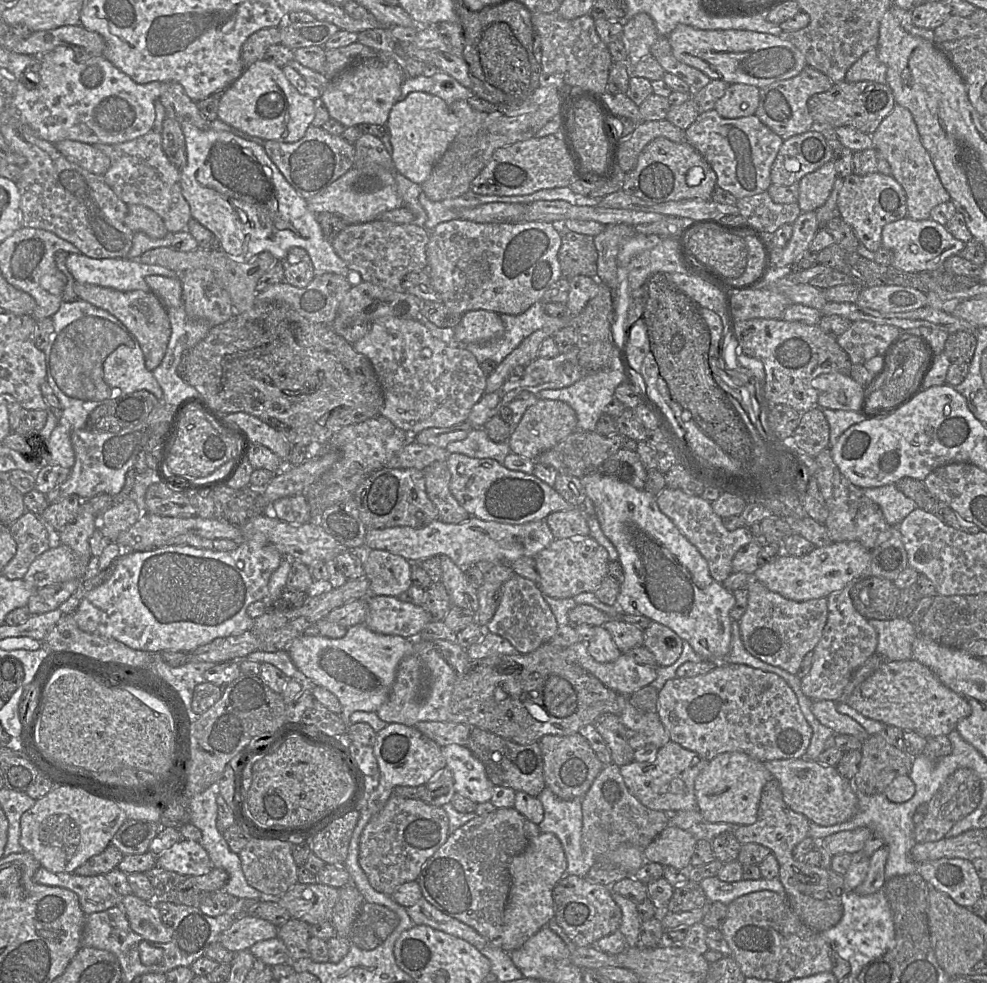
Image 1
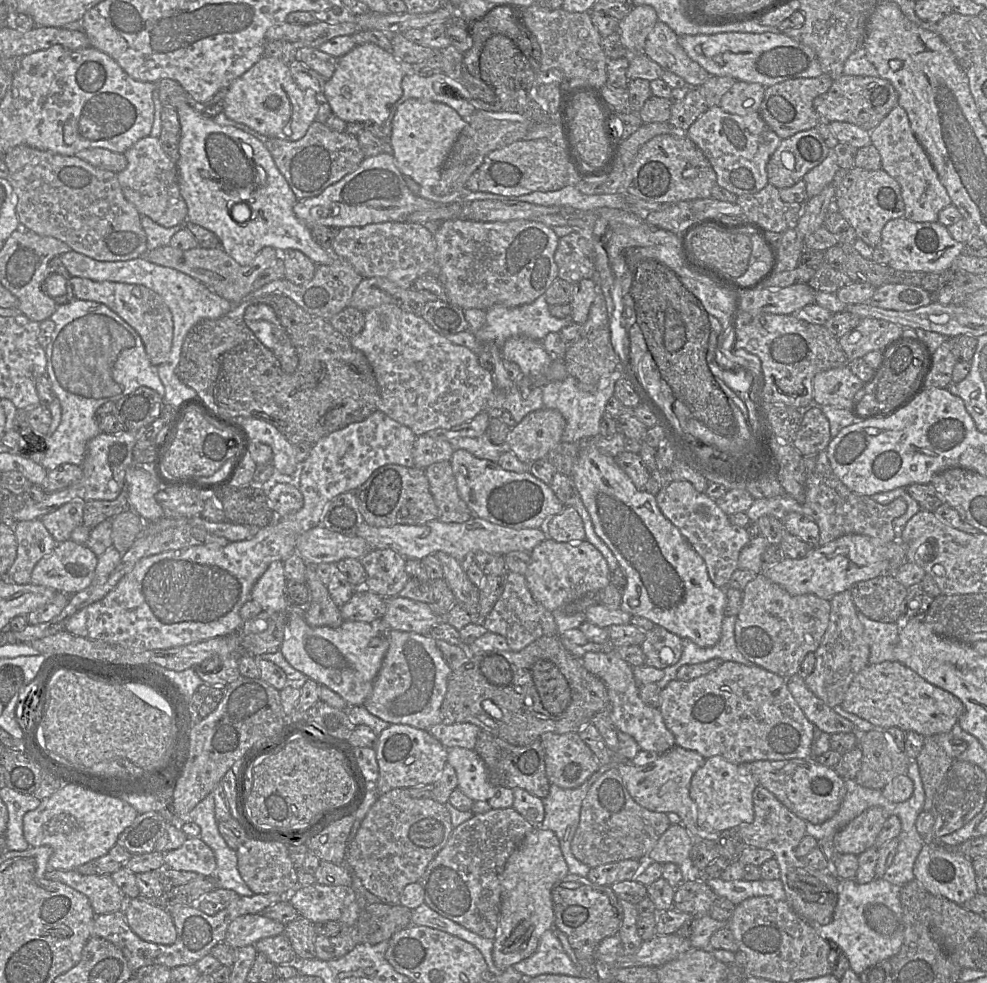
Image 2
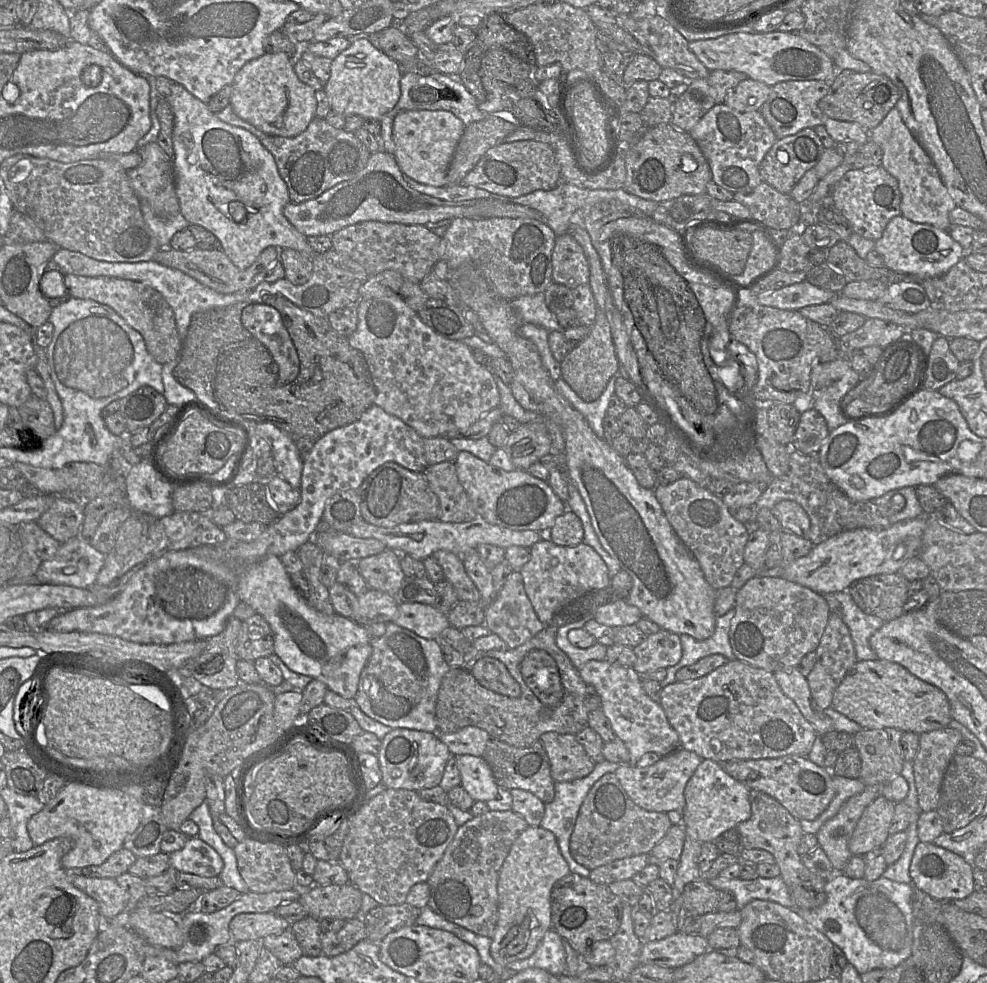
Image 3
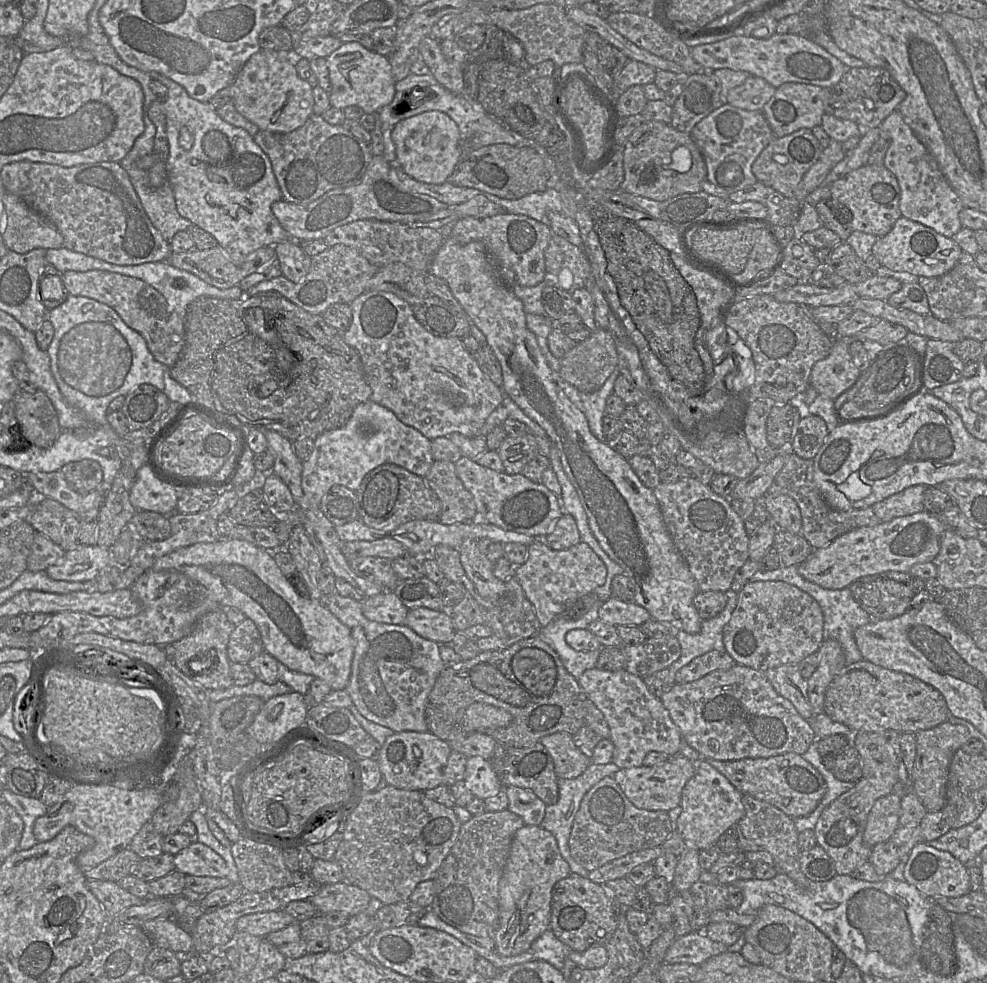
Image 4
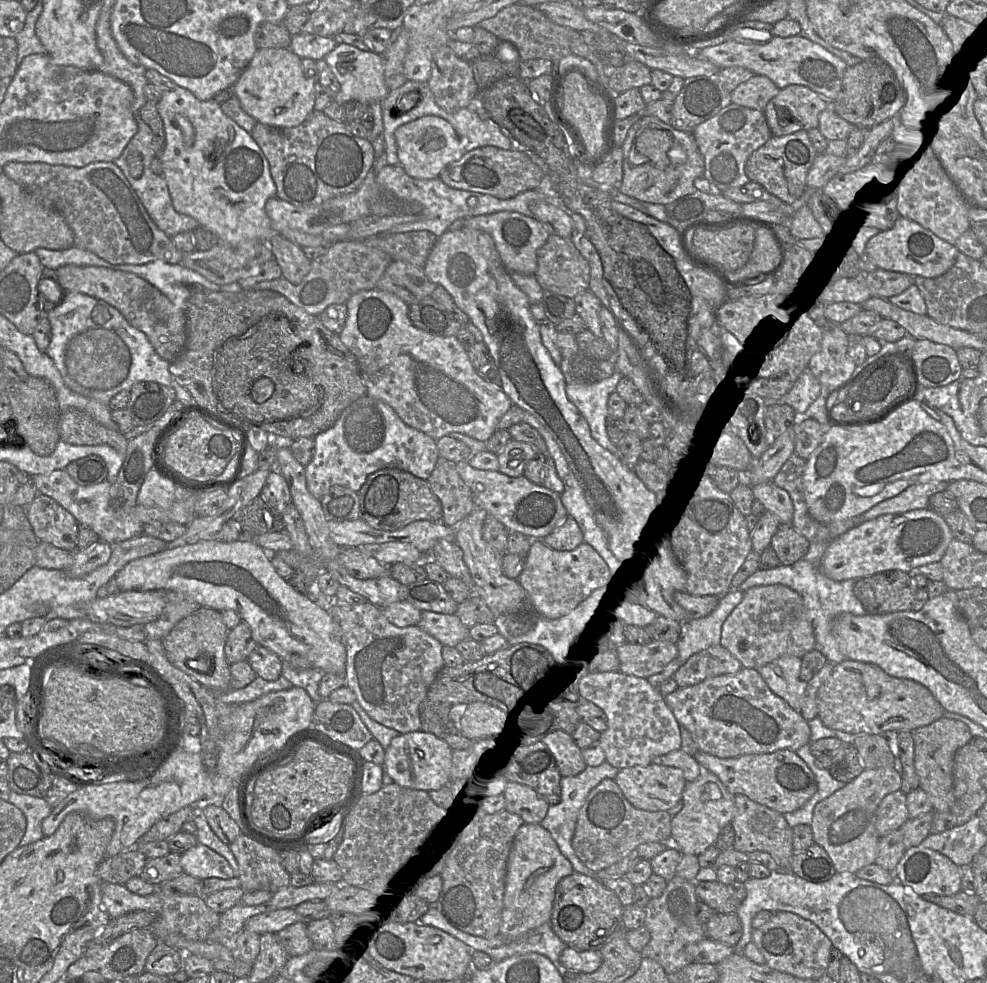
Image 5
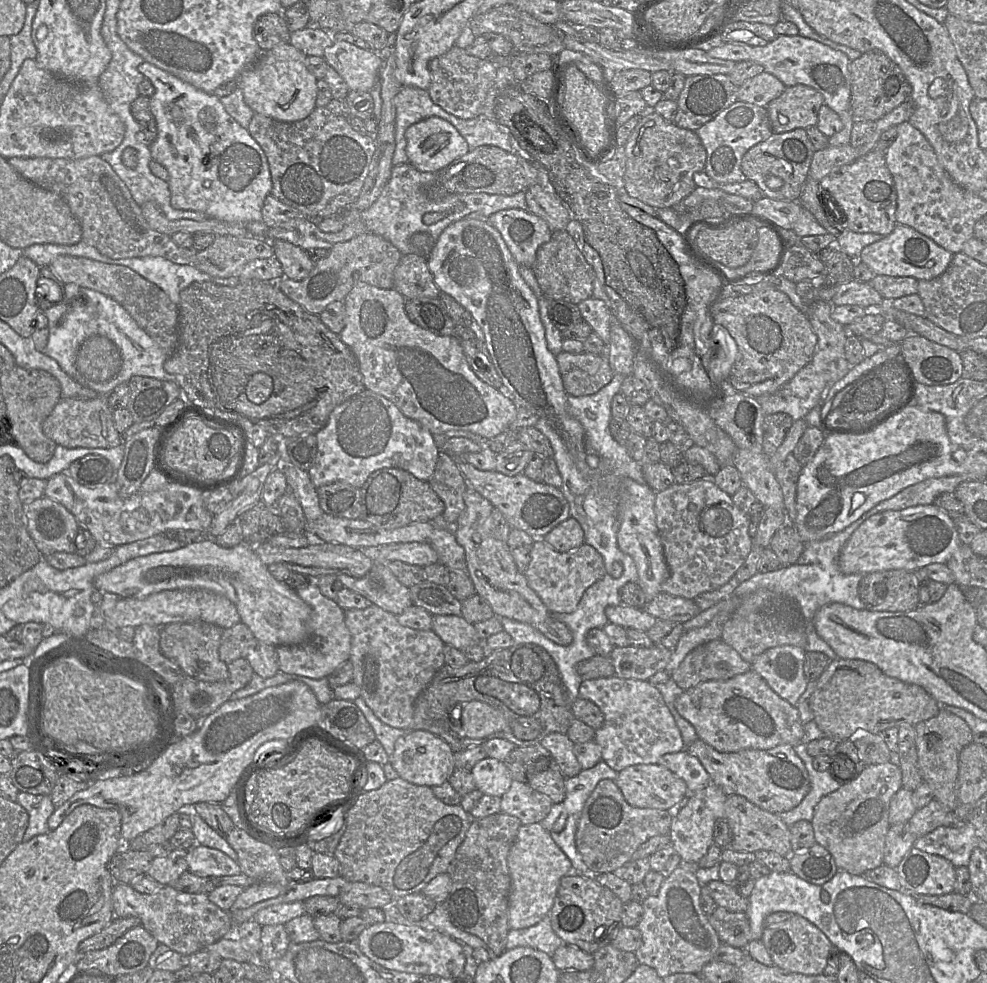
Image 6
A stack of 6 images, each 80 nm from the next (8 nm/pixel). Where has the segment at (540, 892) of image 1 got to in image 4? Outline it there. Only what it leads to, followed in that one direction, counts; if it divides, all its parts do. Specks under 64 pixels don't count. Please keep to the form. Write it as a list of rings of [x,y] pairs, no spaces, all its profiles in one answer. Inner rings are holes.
[[[526,824],[517,830],[499,882],[499,917],[494,942],[500,955],[510,957],[526,952],[539,936],[550,929],[553,887],[571,873],[570,866],[562,857],[557,841],[550,831],[541,826]]]

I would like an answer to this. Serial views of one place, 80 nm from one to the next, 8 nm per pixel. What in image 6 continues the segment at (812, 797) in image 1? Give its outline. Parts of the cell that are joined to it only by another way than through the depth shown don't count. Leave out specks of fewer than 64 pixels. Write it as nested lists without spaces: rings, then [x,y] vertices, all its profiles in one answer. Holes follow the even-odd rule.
[[[696,739],[686,750],[697,757],[709,774],[710,781],[726,796],[740,795],[759,808],[771,813],[787,812],[803,800],[810,788],[810,781],[803,761],[793,746],[781,744],[768,750],[745,749],[722,753]]]

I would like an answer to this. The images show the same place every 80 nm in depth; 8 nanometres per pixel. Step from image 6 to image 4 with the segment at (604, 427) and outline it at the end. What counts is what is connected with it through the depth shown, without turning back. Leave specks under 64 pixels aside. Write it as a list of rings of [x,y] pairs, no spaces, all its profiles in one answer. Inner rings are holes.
[[[616,368],[603,386],[593,393],[581,392],[570,383],[558,379],[558,384],[566,396],[586,416],[592,434],[603,443],[608,443],[603,433],[603,417],[605,415],[606,400],[609,395],[614,393],[614,383],[619,375],[621,373]]]

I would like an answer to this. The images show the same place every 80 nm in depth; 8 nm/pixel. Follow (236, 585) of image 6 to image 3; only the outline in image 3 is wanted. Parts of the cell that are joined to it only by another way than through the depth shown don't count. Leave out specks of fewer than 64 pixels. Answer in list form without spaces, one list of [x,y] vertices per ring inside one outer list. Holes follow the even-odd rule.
[[[268,555],[240,573],[237,595],[240,602],[250,605],[256,614],[261,615],[268,622],[274,637],[274,653],[290,670],[320,680],[328,689],[346,699],[355,698],[360,674],[372,652],[372,638],[365,626],[337,613],[327,615],[314,609],[294,589],[290,575],[285,571],[280,557],[276,555]]]

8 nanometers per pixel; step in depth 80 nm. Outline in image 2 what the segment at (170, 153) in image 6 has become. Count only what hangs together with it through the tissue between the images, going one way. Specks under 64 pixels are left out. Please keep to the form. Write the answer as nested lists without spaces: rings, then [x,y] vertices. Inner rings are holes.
[[[183,104],[176,108],[178,114],[179,123],[181,127],[181,138],[179,143],[179,159],[176,162],[178,169],[178,185],[180,194],[183,197],[188,213],[187,221],[198,224],[217,235],[220,240],[221,248],[231,256],[238,264],[241,266],[247,266],[253,262],[255,257],[264,247],[274,248],[280,256],[285,250],[295,249],[301,251],[305,254],[313,263],[316,265],[329,265],[336,257],[332,251],[324,250],[320,247],[312,238],[311,229],[308,228],[301,220],[299,220],[293,212],[293,207],[297,203],[297,198],[293,191],[291,190],[285,177],[281,174],[277,168],[274,159],[272,158],[270,152],[267,150],[265,145],[260,142],[257,138],[251,136],[250,134],[237,129],[232,126],[220,126],[214,122],[214,120],[207,115],[205,115],[200,110],[200,105]]]

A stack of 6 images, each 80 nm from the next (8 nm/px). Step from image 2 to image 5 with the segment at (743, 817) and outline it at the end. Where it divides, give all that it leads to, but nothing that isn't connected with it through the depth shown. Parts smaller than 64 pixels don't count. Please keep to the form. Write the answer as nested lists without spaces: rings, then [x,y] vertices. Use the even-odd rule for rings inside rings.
[[[702,768],[701,774],[694,781],[687,782],[682,794],[682,803],[681,811],[672,817],[671,844],[682,854],[699,856],[710,846],[715,845],[720,830],[731,823],[734,816],[735,795],[728,791],[715,774]]]

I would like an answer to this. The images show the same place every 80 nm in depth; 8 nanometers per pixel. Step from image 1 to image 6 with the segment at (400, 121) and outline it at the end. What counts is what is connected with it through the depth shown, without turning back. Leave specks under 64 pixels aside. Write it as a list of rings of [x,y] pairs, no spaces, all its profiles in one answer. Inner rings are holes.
[[[438,117],[411,125],[405,138],[408,163],[421,172],[437,173],[469,151],[454,126]]]

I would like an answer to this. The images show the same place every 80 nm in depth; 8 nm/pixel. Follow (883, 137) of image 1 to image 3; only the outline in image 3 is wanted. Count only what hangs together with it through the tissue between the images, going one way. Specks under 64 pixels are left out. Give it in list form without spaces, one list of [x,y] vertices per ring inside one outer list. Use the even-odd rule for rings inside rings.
[[[896,107],[869,133],[869,139],[882,150],[883,168],[897,181],[901,193],[901,215],[912,222],[930,224],[948,231],[950,212],[956,204],[943,184],[937,168],[903,122]]]

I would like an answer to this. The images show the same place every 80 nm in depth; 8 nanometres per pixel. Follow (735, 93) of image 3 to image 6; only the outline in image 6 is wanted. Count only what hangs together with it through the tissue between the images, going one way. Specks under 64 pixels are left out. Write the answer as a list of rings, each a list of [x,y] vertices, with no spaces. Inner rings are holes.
[[[763,71],[747,79],[738,89],[738,100],[767,107],[768,103],[779,97],[786,86],[774,75]]]

